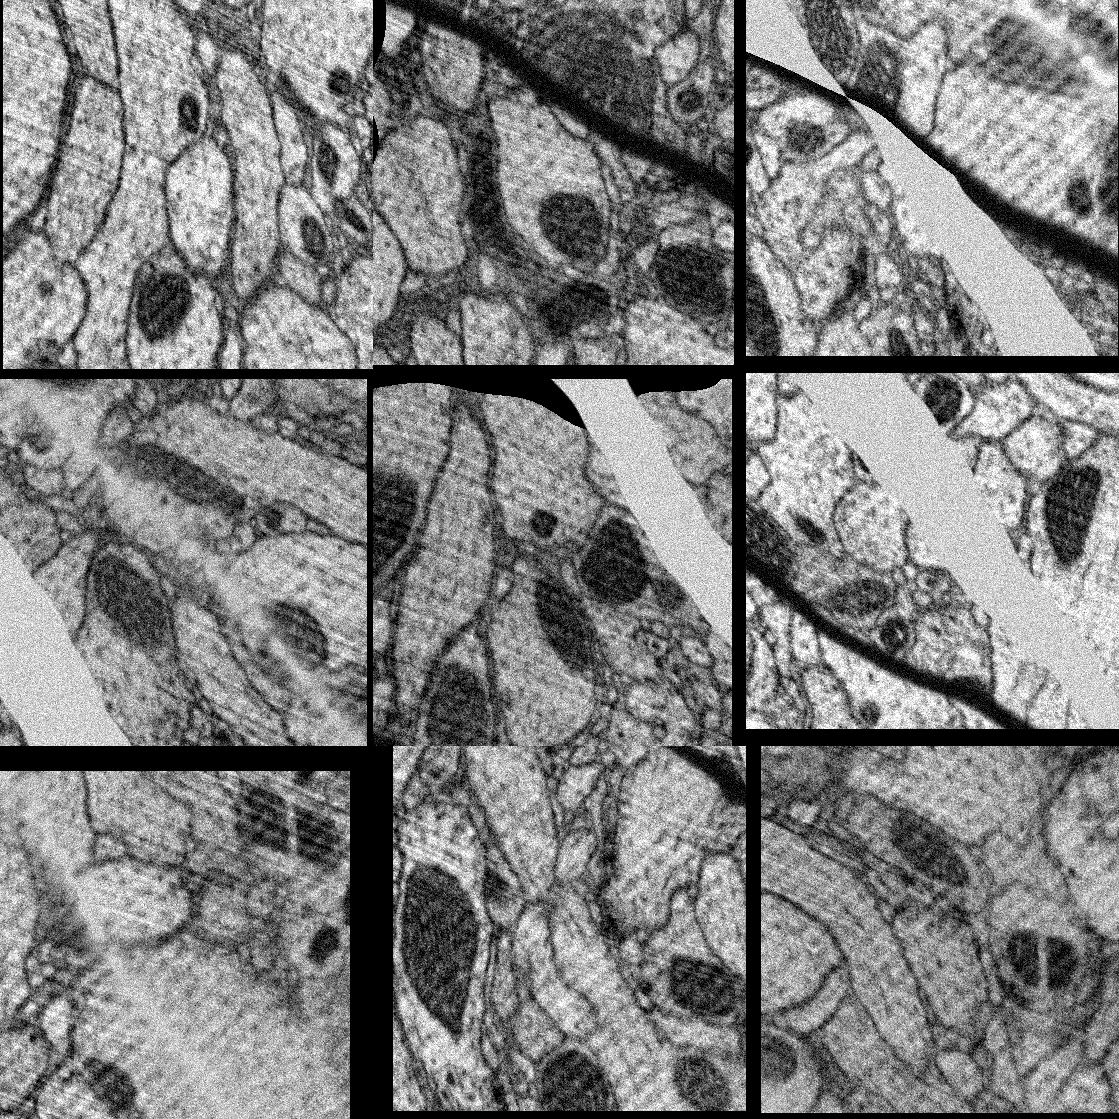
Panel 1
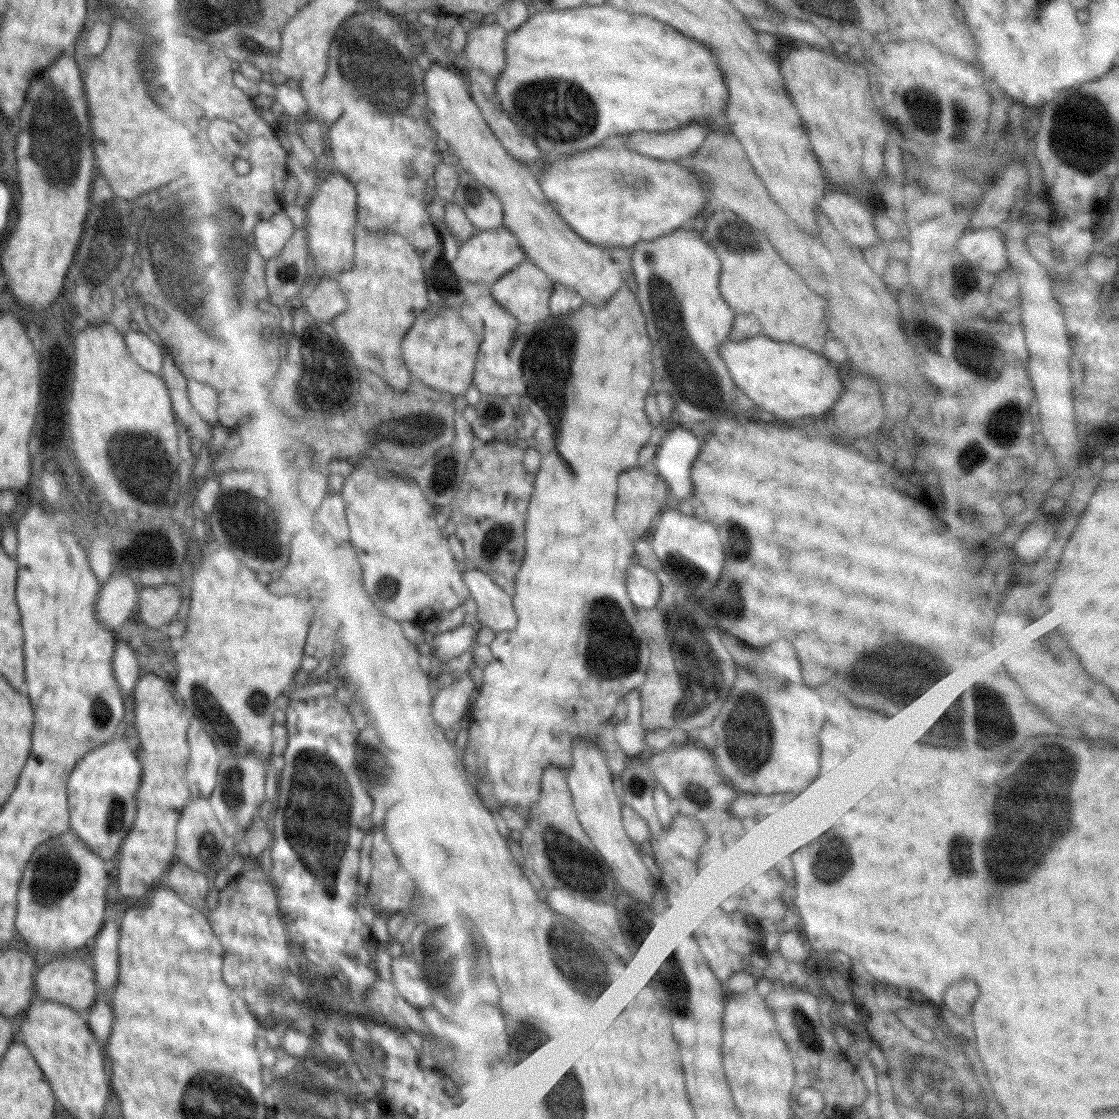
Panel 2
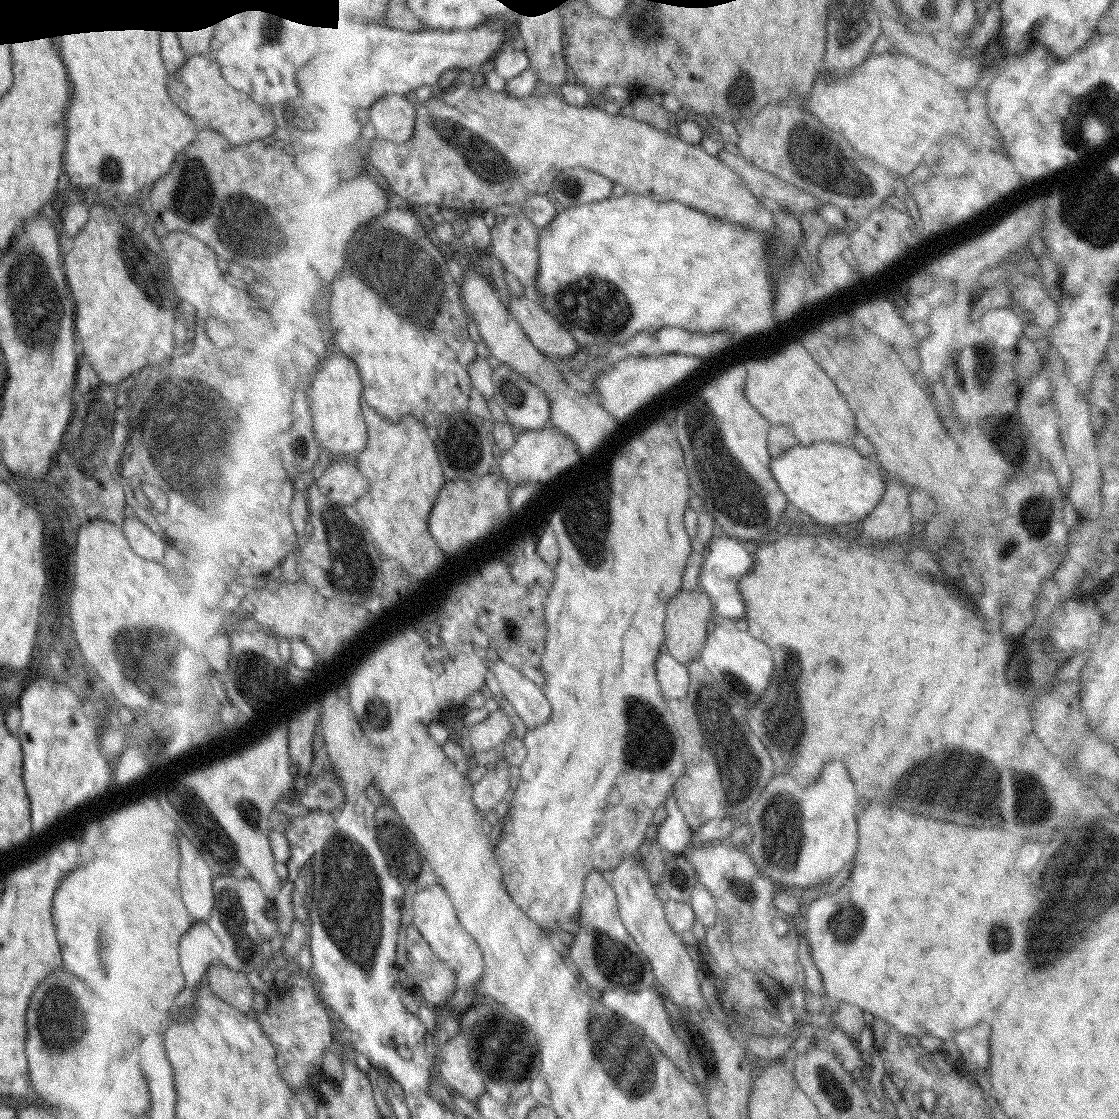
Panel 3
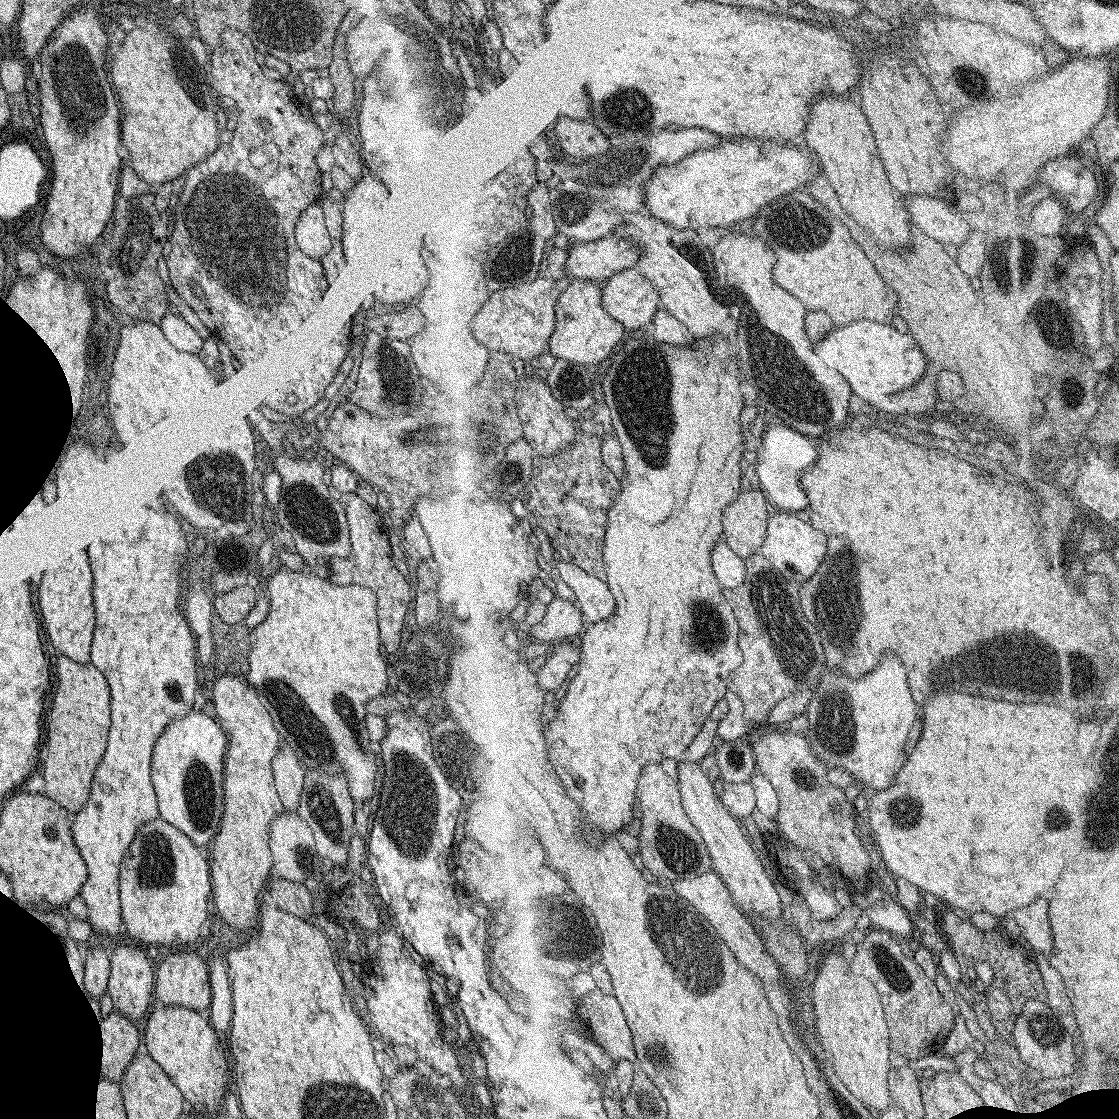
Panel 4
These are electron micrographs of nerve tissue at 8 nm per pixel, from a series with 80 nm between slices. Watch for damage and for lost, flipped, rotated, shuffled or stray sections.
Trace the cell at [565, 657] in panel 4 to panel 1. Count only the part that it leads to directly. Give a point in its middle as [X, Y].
[574, 854]

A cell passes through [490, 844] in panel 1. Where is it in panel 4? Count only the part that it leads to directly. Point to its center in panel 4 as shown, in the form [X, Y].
[466, 765]

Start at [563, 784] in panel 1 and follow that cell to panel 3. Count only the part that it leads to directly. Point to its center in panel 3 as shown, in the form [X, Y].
[498, 725]

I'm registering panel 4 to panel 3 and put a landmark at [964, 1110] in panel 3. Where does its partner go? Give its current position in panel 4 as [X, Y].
[1023, 985]

